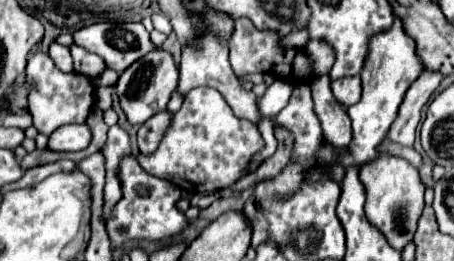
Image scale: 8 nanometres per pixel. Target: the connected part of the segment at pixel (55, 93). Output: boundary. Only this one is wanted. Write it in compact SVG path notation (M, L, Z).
M34 52L28 58L26 74L26 78L32 78L32 82L36 82L36 90L30 94L30 114L38 132L50 136L64 124L86 122L94 106L94 84L90 76L84 76L80 72L60 72L46 52Z

